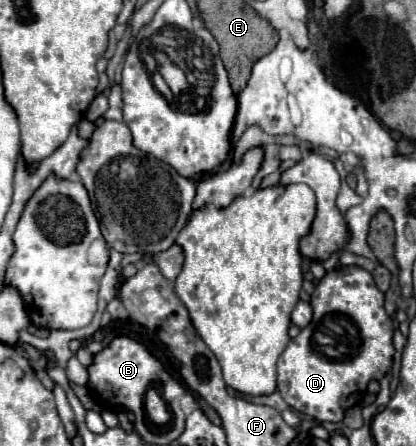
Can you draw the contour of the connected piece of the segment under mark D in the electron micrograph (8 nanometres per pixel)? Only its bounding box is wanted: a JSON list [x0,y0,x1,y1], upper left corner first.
[277,266,395,424]

